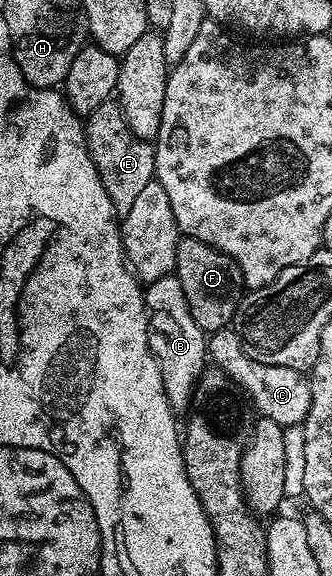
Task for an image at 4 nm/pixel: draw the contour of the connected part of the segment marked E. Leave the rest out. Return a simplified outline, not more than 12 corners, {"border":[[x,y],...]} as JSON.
{"border":[[113,99],[84,118],[87,151],[118,214],[155,179],[153,145]]}

